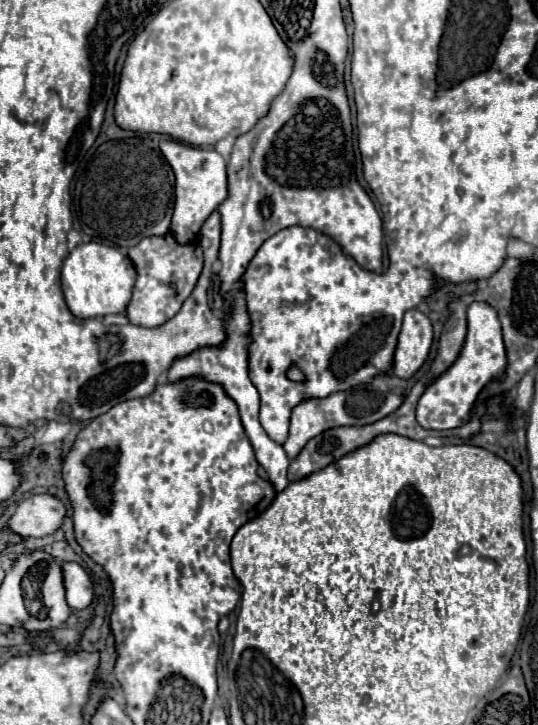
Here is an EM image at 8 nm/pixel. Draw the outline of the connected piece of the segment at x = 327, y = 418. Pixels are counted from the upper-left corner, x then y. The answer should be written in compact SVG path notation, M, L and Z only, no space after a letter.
M354 387L350 391L340 391L334 393L326 399L310 399L300 403L294 411L292 411L292 419L290 419L290 437L284 443L286 455L290 459L296 459L296 455L300 455L300 451L304 449L304 443L308 443L308 439L314 439L316 435L332 429L332 427L342 427L342 425L368 425L374 421L384 419L386 415L390 415L392 411L396 411L400 407L402 399L394 393L380 393L374 387Z

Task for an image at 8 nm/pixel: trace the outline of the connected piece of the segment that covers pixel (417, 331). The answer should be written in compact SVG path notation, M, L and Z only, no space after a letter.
M408 309L394 353L394 375L410 379L428 359L434 331L430 319L418 309Z

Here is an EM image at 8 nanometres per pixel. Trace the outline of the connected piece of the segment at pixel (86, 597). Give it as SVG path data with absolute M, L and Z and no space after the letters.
M64 561L62 575L64 575L66 601L70 609L86 609L94 597L94 587L92 587L88 573L78 563Z

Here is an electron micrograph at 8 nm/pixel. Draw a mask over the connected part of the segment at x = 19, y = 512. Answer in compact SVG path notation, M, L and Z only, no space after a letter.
M30 495L38 499L22 499L8 519L6 529L20 537L44 537L54 533L64 519L66 507L52 495Z

